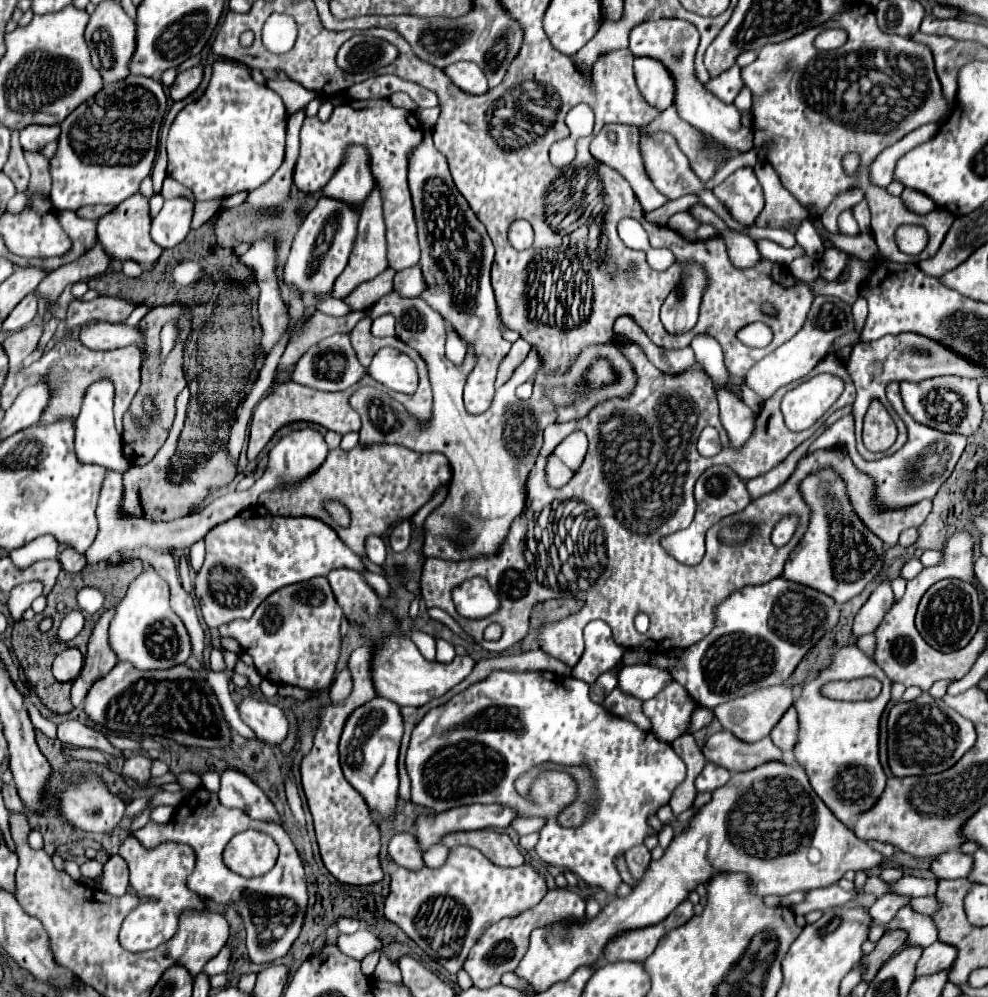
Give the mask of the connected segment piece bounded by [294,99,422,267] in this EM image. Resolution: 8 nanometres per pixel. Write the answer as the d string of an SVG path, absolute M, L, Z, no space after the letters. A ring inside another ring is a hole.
M370 99L370 101L348 101L336 107L330 121L326 123L322 123L318 117L308 117L304 119L300 131L300 157L294 169L294 183L298 185L300 191L306 193L314 193L328 183L330 175L342 162L350 143L364 145L370 151L372 174L380 181L382 187L390 267L412 267L418 265L420 257L418 229L414 225L414 207L407 181L408 153L414 145L421 143L420 129L422 125L416 113L398 109L388 99Z

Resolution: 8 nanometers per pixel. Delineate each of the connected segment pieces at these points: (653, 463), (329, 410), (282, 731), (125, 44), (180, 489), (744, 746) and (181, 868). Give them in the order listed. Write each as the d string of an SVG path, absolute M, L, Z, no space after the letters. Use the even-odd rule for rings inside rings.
M634 343L624 345L624 355L632 361L638 373L638 387L628 399L610 399L604 405L596 407L586 419L570 421L562 425L554 423L554 433L544 433L544 445L540 449L538 461L530 471L530 477L526 479L526 491L528 491L526 509L522 511L522 515L518 515L512 521L510 533L498 553L494 553L492 557L474 557L468 561L446 561L446 559L424 561L420 587L422 587L422 597L426 601L426 607L444 609L448 615L460 621L464 629L486 651L502 653L508 647L520 643L532 631L530 615L534 611L534 605L558 597L576 597L584 603L584 607L576 615L570 615L558 623L540 625L538 641L548 655L564 661L570 667L574 667L582 657L582 631L594 619L606 621L612 629L614 641L624 649L644 647L646 651L672 651L672 649L686 649L698 643L710 633L714 625L712 607L718 601L728 597L732 591L742 589L744 585L766 583L782 575L784 563L790 551L802 539L808 523L808 507L802 501L798 487L806 477L806 473L812 473L818 467L832 467L840 473L845 483L848 483L848 493L850 499L854 501L852 503L854 511L860 515L866 527L870 527L870 531L874 531L886 545L896 545L898 535L904 529L920 527L926 515L930 513L932 499L908 505L908 509L878 509L878 513L874 513L872 478L866 477L866 473L858 473L858 469L854 469L854 463L850 461L847 453L842 456L842 454L832 454L832 450L818 450L804 455L790 477L773 492L758 497L743 511L714 524L706 533L706 552L704 559L698 565L686 567L676 563L676 559L666 555L666 551L660 547L658 539L662 535L670 535L674 531L690 527L698 507L698 503L694 501L694 483L706 467L726 463L740 477L748 477L748 479L766 473L776 463L780 463L790 451L794 451L804 439L808 439L818 427L821 427L828 419L828 415L834 413L834 409L840 409L855 401L856 391L845 366L835 355L828 355L816 366L817 374L830 373L842 377L846 387L840 399L830 407L828 413L816 423L815 427L810 427L802 433L794 433L784 425L780 413L780 399L784 397L784 391L780 390L764 402L762 411L754 423L754 433L750 435L746 445L742 449L730 449L726 429L722 429L718 417L714 383L708 377L708 373L702 367L694 365L688 371L678 373L678 377L670 377L670 373L662 373L660 369L654 369L654 365L646 361L646 355L640 353L642 353L640 345ZM706 425L716 427L720 431L720 441L722 441L722 451L710 459L702 457L696 451L698 435ZM578 429L584 431L590 441L586 461L582 463L580 471L574 473L574 477L566 487L554 491L546 487L544 481L546 457L554 451L554 447L560 441L564 441L566 435ZM576 475L582 475L580 487L576 485ZM554 499L586 501L586 505L594 509L594 517L598 517L598 523L602 525L604 537L582 537L580 557L576 557L574 567L568 561L566 563L560 561L560 549L564 545L564 539L556 533L556 529L560 529L564 503L562 505L554 503ZM786 515L798 517L796 533L788 545L774 547L770 540L772 529ZM530 517L538 517L534 521L536 537L526 537L526 525ZM736 521L754 523L756 529L752 531L744 547L742 545L726 547L718 541L719 531L723 526L731 525ZM606 545L616 551L620 549L620 553L606 555ZM474 575L482 575L490 581L494 593L500 599L500 609L490 617L470 621L458 615L450 593L456 585L460 585L462 581ZM638 611L650 615L650 629L646 633L638 633L634 627L634 615ZM490 623L502 625L502 637L498 641L486 641L482 637L484 629Z
M365 375L364 379L356 385L339 392L316 391L316 389L310 389L310 387L302 387L294 381L288 381L284 385L276 385L274 389L270 389L266 393L266 397L254 409L252 425L250 425L250 437L248 437L248 459L252 461L264 449L264 445L270 441L270 437L282 425L292 423L292 421L312 421L312 423L318 423L318 425L332 429L332 431L338 431L338 433L358 431L360 429L360 417L352 409L349 397L355 390L366 385L378 388L378 382L372 379L370 375Z
M244 695L238 703L242 721L256 733L256 737L270 745L280 745L288 735L288 717L272 703L262 703L256 697Z
M104 1L96 7L96 11L90 17L90 23L86 27L86 43L92 53L92 65L100 71L104 83L122 81L130 75L130 57L136 49L136 25L134 21L124 13L118 1Z
M182 391L176 399L176 419L174 419L174 429L170 431L166 443L162 445L162 449L156 453L156 457L138 467L138 465L130 465L126 469L124 477L124 499L122 499L122 515L124 517L134 517L134 519L148 519L148 521L172 521L178 517L186 517L190 513L194 513L200 505L204 505L208 501L208 497L212 495L212 489L224 489L226 485L230 485L234 481L234 477L238 475L238 461L230 457L228 453L228 439L232 433L234 423L238 421L238 409L242 407L242 403L226 413L226 419L216 421L216 429L214 429L214 445L216 449L204 455L204 461L196 461L192 467L188 467L180 481L174 483L170 481L170 497L166 497L166 481L162 479L164 471L168 469L168 463L172 463L176 449L178 449L178 439L180 433L184 429L186 420L186 411L188 408L188 391Z
M728 731L714 733L702 747L706 761L722 765L730 773L750 771L766 761L784 761L784 753L772 743L770 737L764 737L758 743L742 743L732 737Z
M128 837L120 845L120 855L130 869L130 885L136 889L138 897L150 897L154 901L134 909L122 923L120 943L128 951L146 951L154 949L160 943L166 943L178 927L178 915L182 909L202 909L204 903L186 887L186 877L194 869L194 851L178 843L162 843L156 849L144 849L134 837Z

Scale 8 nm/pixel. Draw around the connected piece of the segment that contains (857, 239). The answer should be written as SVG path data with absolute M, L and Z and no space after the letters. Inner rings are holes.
M810 219L812 223L814 223L814 227L818 229L818 233L826 233L830 239L832 239L832 243L834 245L838 245L840 250L846 252L847 254L854 254L860 259L865 261L870 261L878 255L876 253L876 243L872 241L872 237L870 237L870 233L860 233L860 235L856 236L847 236L847 235L830 235L824 227L822 227L822 223L820 223L820 219Z

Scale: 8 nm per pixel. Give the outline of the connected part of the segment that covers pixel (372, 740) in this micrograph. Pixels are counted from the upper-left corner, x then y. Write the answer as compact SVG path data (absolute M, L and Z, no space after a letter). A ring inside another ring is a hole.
M374 697L366 705L360 705L346 719L342 737L340 737L340 765L348 783L364 797L370 809L376 811L376 817L392 817L398 801L398 751L404 733L400 707L384 697Z

